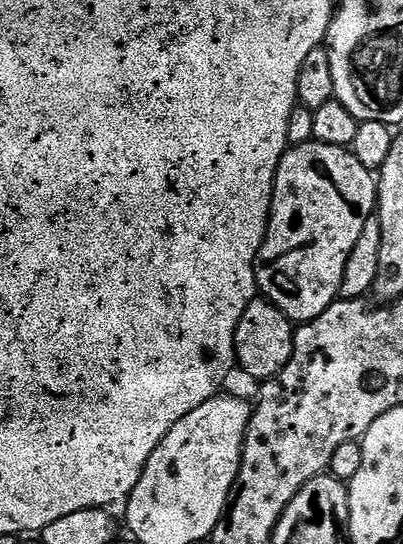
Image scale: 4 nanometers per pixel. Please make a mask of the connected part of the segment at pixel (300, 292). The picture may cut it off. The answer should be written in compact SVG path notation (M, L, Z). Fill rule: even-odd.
M317 142L293 145L282 156L274 175L274 189L270 194L270 219L266 222L266 237L262 240L262 249L258 251L258 258L254 266L254 280L258 284L258 292L271 304L277 306L292 322L314 320L320 314L324 314L324 310L328 310L328 306L339 299L342 290L342 279L344 278L344 266L352 254L356 238L359 237L359 234L366 228L368 223L366 208L373 209L377 203L378 185L375 173L368 171L364 166L360 166L360 162L354 157L354 153L349 148L328 146Z

